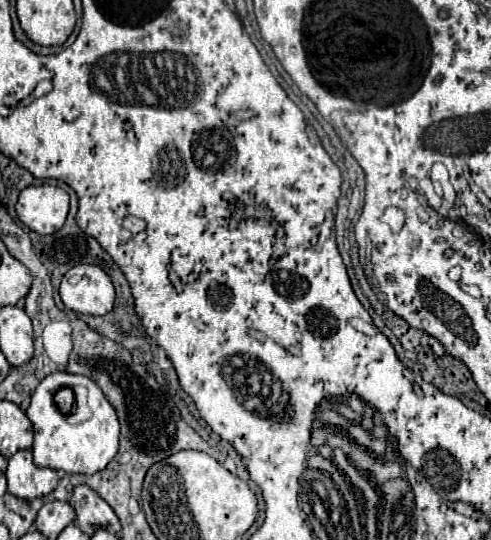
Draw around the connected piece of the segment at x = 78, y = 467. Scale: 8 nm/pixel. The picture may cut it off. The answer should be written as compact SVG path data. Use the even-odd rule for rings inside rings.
M57 371L57 373L47 375L31 395L31 405L27 409L27 417L31 419L33 429L35 429L35 443L33 443L31 451L33 451L37 467L51 467L51 469L61 469L65 473L91 475L91 473L103 471L107 467L107 463L119 451L117 413L91 377L73 375L67 371ZM75 385L85 385L89 389L89 407L93 411L93 417L85 423L69 425L63 419L63 413L59 411L57 403L53 401L53 395L61 387L75 387Z

